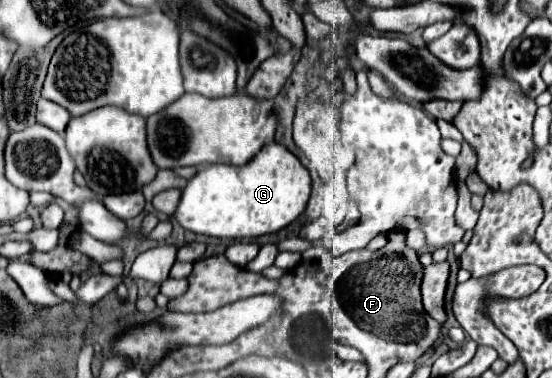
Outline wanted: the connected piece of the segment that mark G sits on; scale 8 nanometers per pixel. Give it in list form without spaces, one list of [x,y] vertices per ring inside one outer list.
[[[279,143],[267,145],[251,165],[243,165],[243,169],[235,169],[233,165],[205,165],[201,167],[193,179],[187,181],[181,201],[173,213],[173,217],[179,221],[183,229],[189,229],[199,235],[209,235],[209,237],[221,237],[221,239],[255,239],[261,235],[275,233],[283,227],[287,227],[291,221],[295,221],[307,205],[311,193],[311,177],[307,169],[301,165],[301,161],[287,151]]]

